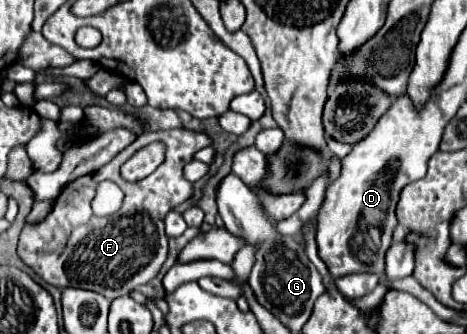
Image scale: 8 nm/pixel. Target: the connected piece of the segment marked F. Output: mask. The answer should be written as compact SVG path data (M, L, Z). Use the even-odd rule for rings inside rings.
M159 130L159 132L147 132L143 136L139 136L135 142L131 142L127 148L123 148L109 164L105 164L103 168L99 168L93 174L81 176L75 182L67 184L67 188L63 188L63 192L59 194L59 198L53 202L53 210L35 224L25 224L21 238L19 238L19 258L31 266L47 284L53 284L57 288L67 288L67 286L75 286L75 288L85 288L85 290L93 290L103 294L109 300L115 300L119 296L127 296L129 292L133 292L137 286L151 282L159 268L163 266L165 258L167 258L167 234L165 234L165 216L169 210L173 210L177 204L185 202L191 194L193 194L193 186L191 182L185 180L183 176L183 166L187 162L193 160L193 154L205 146L209 146L211 140L205 134L199 132L191 132L191 130ZM151 142L163 142L165 144L165 160L163 164L149 174L147 178L139 180L139 182L127 182L123 180L123 176L119 174L119 166L129 160L139 148L151 144ZM103 180L113 180L125 194L123 198L123 206L111 214L111 216L95 216L91 210L91 200L95 198L97 186Z

